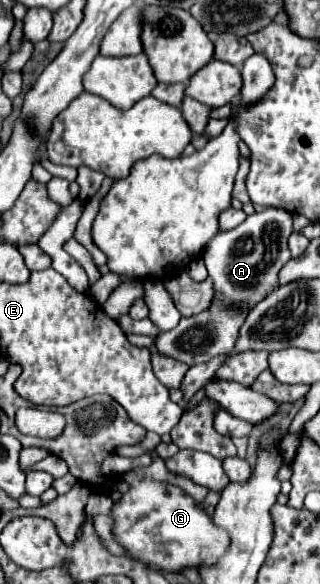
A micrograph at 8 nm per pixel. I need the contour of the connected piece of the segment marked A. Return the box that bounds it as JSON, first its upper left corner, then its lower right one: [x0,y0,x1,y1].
[156,208,292,366]

